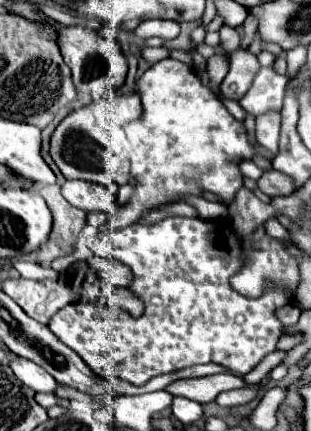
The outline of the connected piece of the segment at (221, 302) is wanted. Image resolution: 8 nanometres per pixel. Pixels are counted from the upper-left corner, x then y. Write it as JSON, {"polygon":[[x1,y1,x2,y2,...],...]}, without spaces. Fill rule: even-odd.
{"polygon":[[167,217,165,221,159,221,159,223,149,225,149,227,129,225,129,227,125,227,125,229,111,229,111,231,107,231,107,233,103,235,103,245,109,247,109,257,111,257,111,259,117,259,117,261,125,263,125,265,133,271,133,281,131,281,131,285,129,285,129,291,131,291,137,299,143,301,143,305,145,305,143,315,141,315,139,319,133,319,125,309,115,307,115,305,103,307,103,305,97,305,97,303,91,303,91,301,75,301,75,303,63,307,61,311,57,311,57,313,53,315,53,319,49,321,49,329,53,329,53,333,55,333,57,337,61,337,61,341,63,341,67,347,75,349,75,351,79,353,79,357,81,357,99,377,103,377,103,379,107,379,107,381,113,381,113,379,119,379,119,377,121,377,121,379,131,381,133,385,141,387,141,385,145,385,151,377,167,375,167,373,177,373,177,371,181,371,181,369,187,369,187,367,193,367,193,365,201,365,201,363,219,363,219,365,229,367,235,375,245,375,245,373,249,373,265,355,269,355,269,353,273,353,273,351,277,349,277,341,279,341,281,329,283,329,281,321,277,319,277,311,279,311,281,307,285,307,287,303,291,303,289,289,283,287,283,285,267,285,257,299,249,299,249,297,237,293,237,291,229,285,229,279,231,279,237,271,241,271,241,267,243,267,245,261,247,261,247,255,257,249,255,243,261,241,265,235,267,235,265,225,259,225,249,237,241,237,241,235,235,233,235,229,231,227,231,223,229,223,227,219,203,221,203,219,187,219,187,217]]}

